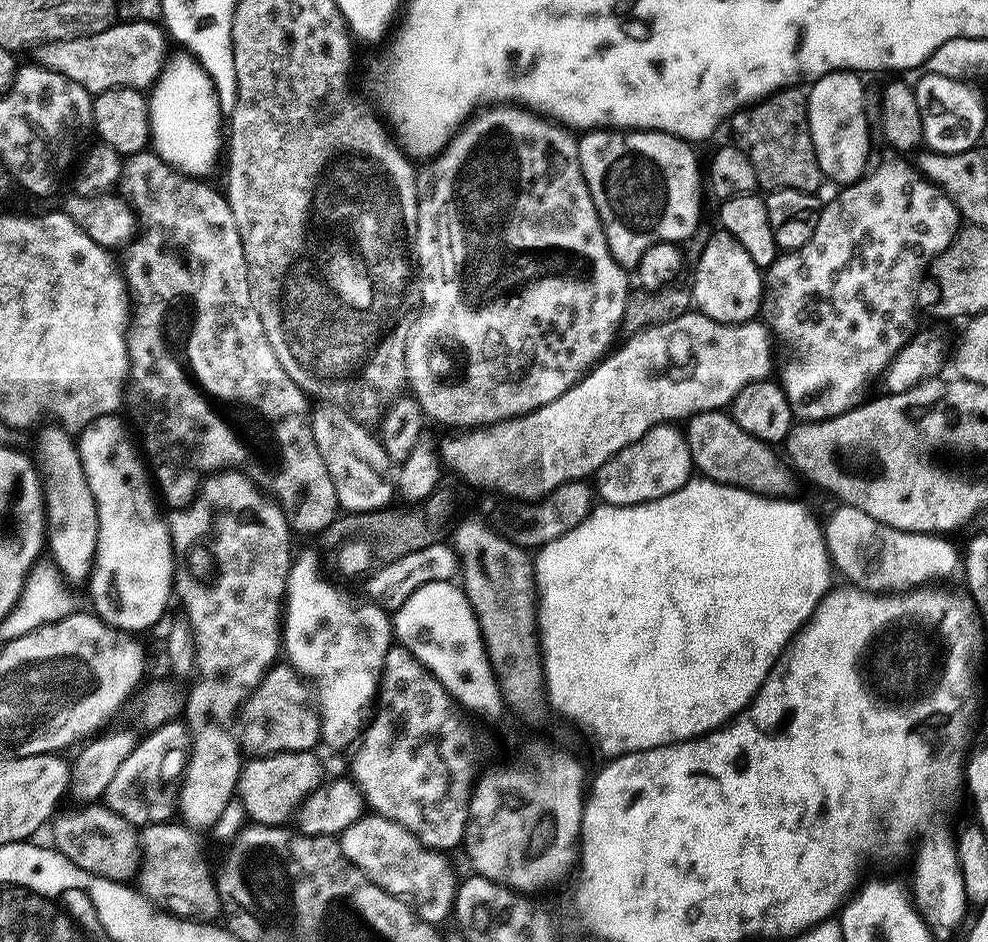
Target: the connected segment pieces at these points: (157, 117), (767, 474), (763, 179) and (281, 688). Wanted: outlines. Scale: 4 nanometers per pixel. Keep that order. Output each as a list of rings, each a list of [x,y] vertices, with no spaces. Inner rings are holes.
[[[176,54],[171,57],[166,63],[159,69],[158,75],[155,78],[155,83],[150,88],[150,99],[148,100],[148,126],[150,129],[150,144],[154,149],[156,155],[160,156],[167,162],[170,168],[176,169],[177,172],[183,172],[185,176],[191,176],[193,178],[204,178],[208,171],[216,164],[216,159],[221,159],[222,156],[222,142],[220,146],[220,104],[222,104],[221,97],[216,95],[216,87],[212,84],[211,77],[208,76],[208,71],[200,64],[199,59],[192,54]]]
[[[727,411],[695,413],[687,421],[686,435],[695,471],[701,477],[713,480],[715,484],[745,488],[747,492],[757,492],[760,496],[792,498],[797,495],[798,476],[791,463],[767,440],[760,440],[742,430]]]
[[[793,86],[782,88],[771,96],[756,101],[754,104],[741,108],[740,111],[732,113],[730,125],[732,124],[732,136],[735,146],[750,158],[750,166],[754,166],[756,183],[761,189],[768,192],[778,190],[802,190],[803,192],[819,193],[822,173],[818,166],[818,158],[814,150],[814,142],[808,125],[808,93],[803,87]]]
[[[280,662],[269,668],[260,684],[251,689],[240,710],[240,729],[235,729],[234,736],[241,753],[249,757],[273,756],[275,752],[307,752],[317,747],[315,744],[320,737],[317,713],[310,705],[305,683],[287,663]]]

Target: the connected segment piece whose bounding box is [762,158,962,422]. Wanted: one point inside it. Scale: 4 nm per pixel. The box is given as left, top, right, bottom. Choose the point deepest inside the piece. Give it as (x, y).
(843, 306)

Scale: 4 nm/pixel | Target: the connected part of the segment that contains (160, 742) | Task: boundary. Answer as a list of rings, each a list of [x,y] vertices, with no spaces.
[[[165,722],[147,735],[141,744],[139,741],[133,747],[126,762],[118,766],[118,774],[114,774],[102,797],[110,811],[137,826],[162,824],[173,819],[178,804],[178,785],[188,763],[190,747],[189,732],[180,722]]]

